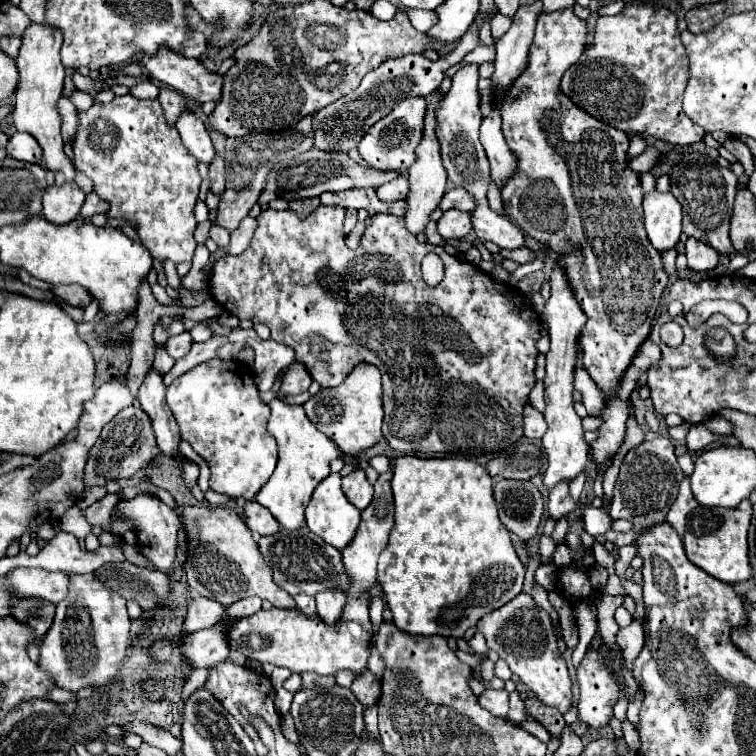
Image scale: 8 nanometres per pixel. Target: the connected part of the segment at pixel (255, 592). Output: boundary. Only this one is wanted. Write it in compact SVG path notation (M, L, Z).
M175 506L175 512L179 512L179 522L187 534L185 574L195 594L215 600L223 608L247 596L259 596L277 608L297 608L293 598L273 582L271 570L263 556L259 556L259 546L251 530L243 524L235 508Z

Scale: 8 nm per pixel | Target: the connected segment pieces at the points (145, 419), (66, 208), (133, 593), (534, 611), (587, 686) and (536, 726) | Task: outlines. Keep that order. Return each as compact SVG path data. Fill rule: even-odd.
M139 406L123 408L103 430L95 446L91 448L91 456L85 470L85 486L105 486L105 480L111 478L129 478L137 470L145 468L149 460L159 456L161 450L157 448L151 418Z
M75 182L49 186L43 194L43 216L53 224L67 224L79 216L85 194Z
M131 562L123 564L107 564L107 568L97 570L99 576L103 576L103 582L109 584L109 588L115 588L125 600L135 600L143 610L153 610L159 602L163 602L169 596L169 578L159 570L145 570Z
M521 592L505 606L483 616L477 630L485 636L487 648L495 650L503 658L513 674L547 706L555 706L559 712L567 712L573 704L571 680L563 656L557 650L557 638L553 634L551 616L535 604L535 600Z
M595 650L587 652L583 664L577 670L579 682L579 702L577 718L591 728L603 728L613 718L613 706L619 700L619 688L611 680L611 672L603 672L599 656Z
M535 720L522 722L519 726L527 732L531 732L533 736L537 736L537 738L539 738L541 742L545 742L545 744L547 744L549 738L551 738L551 734L549 734L549 732Z

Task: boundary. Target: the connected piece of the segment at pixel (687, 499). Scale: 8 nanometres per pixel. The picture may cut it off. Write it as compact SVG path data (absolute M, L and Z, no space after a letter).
M685 478L685 480L681 482L681 486L679 486L679 496L677 496L677 500L673 502L673 506L669 508L669 512L667 512L667 516L665 516L665 522L683 538L683 534L685 534L685 518L687 518L687 514L689 514L693 508L697 508L697 506L699 506L697 500L691 496L689 480Z

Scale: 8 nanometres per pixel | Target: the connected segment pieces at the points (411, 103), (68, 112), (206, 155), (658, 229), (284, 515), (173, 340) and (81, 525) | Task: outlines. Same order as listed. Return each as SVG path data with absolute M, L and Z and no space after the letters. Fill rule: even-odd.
M405 98L399 106L393 108L385 118L381 118L377 124L373 124L367 134L359 142L359 154L361 158L379 170L391 170L391 168L403 168L407 170L415 162L415 148L421 142L423 136L423 118L427 112L425 98Z
M65 96L57 100L57 112L61 114L61 138L65 144L73 144L75 128L77 128L77 110L73 102Z
M181 112L175 128L181 134L181 140L185 148L199 160L199 162L211 162L215 158L215 148L211 144L209 132L205 124L193 114L193 112Z
M651 190L643 196L643 218L645 218L645 230L649 234L651 244L663 252L667 248L673 248L679 242L681 236L681 204L671 192L659 192Z
M271 400L271 418L267 430L275 436L279 446L279 462L267 484L257 492L255 500L265 506L273 518L281 524L281 528L297 530L305 524L305 508L315 486L329 476L329 462L339 458L339 450L335 444L319 432L311 420L305 416L301 406L287 406L281 400Z
M183 332L183 334L170 337L165 344L165 348L167 348L167 352L171 352L171 356L175 356L175 358L185 356L185 354L189 352L189 348L191 348L191 334L189 334L189 332ZM171 344L177 346L177 348L175 348L177 352L171 350Z
M79 506L69 508L59 518L59 528L63 532L71 532L73 536L77 536L77 540L85 540L85 536L91 532L91 525L86 521Z

